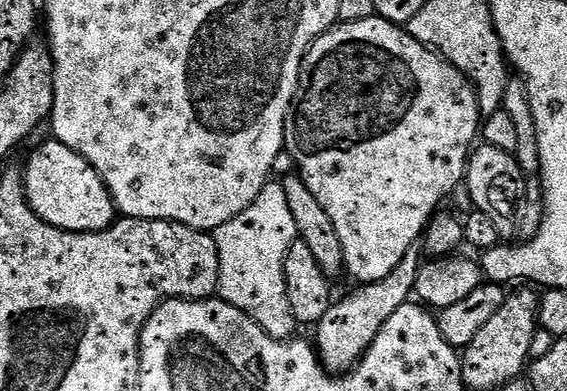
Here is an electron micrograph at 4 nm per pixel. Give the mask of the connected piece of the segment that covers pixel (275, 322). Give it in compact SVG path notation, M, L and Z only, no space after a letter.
M267 183L248 208L213 230L212 236L220 259L217 296L244 311L272 339L291 340L300 326L288 303L284 267L288 251L298 240L298 228L281 184Z

